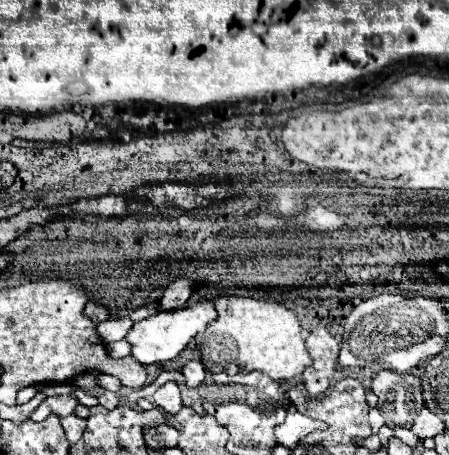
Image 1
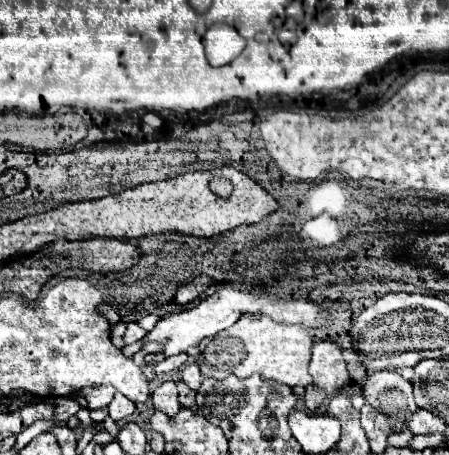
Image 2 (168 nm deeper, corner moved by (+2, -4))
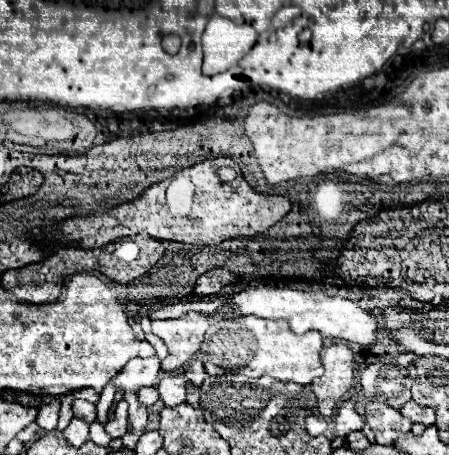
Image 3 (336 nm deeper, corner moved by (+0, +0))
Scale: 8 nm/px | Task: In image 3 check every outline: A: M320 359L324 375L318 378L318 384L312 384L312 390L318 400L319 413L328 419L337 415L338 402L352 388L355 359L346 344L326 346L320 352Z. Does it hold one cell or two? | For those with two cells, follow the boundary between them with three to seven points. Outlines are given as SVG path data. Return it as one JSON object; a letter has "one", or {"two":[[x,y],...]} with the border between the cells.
{"A":"one"}

